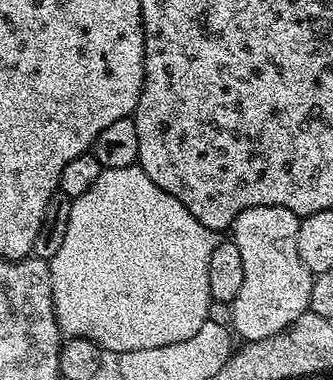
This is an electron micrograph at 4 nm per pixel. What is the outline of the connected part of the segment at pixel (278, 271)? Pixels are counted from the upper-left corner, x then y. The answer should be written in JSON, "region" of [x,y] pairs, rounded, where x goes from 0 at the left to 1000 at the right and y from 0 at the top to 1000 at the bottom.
{"region":[[[787,539],[748,545],[712,566],[700,595],[700,629],[724,658],[724,684],[736,726],[724,742],[724,766],[712,787],[688,805],[694,821],[691,863],[730,884],[733,900],[796,892],[808,882],[832,882],[862,866],[904,826],[934,811],[934,768],[940,766],[940,721],[916,692],[904,692],[904,671],[892,671],[892,608],[901,571],[841,539]]]}

